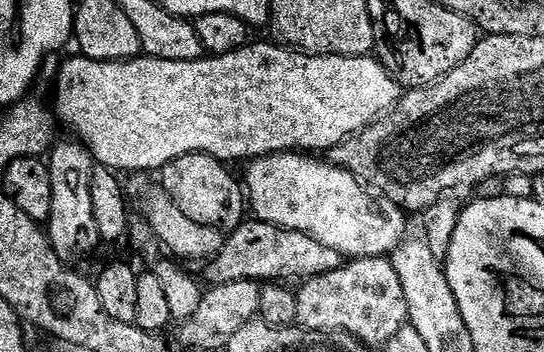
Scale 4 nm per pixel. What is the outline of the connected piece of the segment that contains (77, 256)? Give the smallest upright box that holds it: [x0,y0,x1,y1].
[46,142,102,266]

